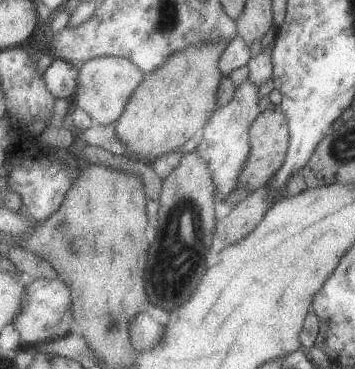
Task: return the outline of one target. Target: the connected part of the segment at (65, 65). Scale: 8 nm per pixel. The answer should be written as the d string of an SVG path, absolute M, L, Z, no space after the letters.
M55 58L45 73L48 86L57 98L69 100L78 94L81 65L65 58Z

